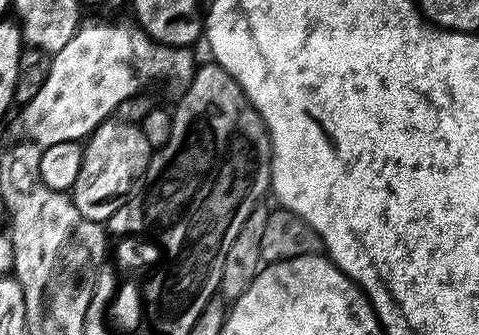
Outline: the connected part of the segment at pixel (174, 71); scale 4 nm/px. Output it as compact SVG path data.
M99 21L82 22L78 31L69 39L61 51L53 54L48 78L45 79L41 90L29 104L22 106L19 123L23 131L22 136L34 142L40 148L47 148L56 143L84 140L90 137L93 130L103 121L108 120L114 114L115 109L125 99L129 99L135 93L144 92L150 81L160 77L167 85L172 85L176 91L190 85L195 78L197 60L191 54L190 48L182 45L160 45L149 37L138 24L127 21L115 21L113 23L101 23Z

